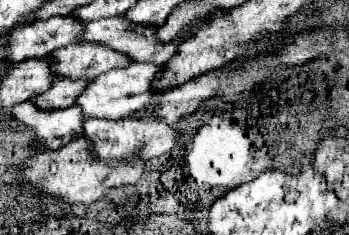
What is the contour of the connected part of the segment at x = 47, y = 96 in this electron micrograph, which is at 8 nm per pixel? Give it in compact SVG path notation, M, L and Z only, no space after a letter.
M59 77L49 91L33 97L31 101L37 103L41 109L67 109L67 107L75 105L77 97L83 93L83 89L87 85L89 85L87 79Z

